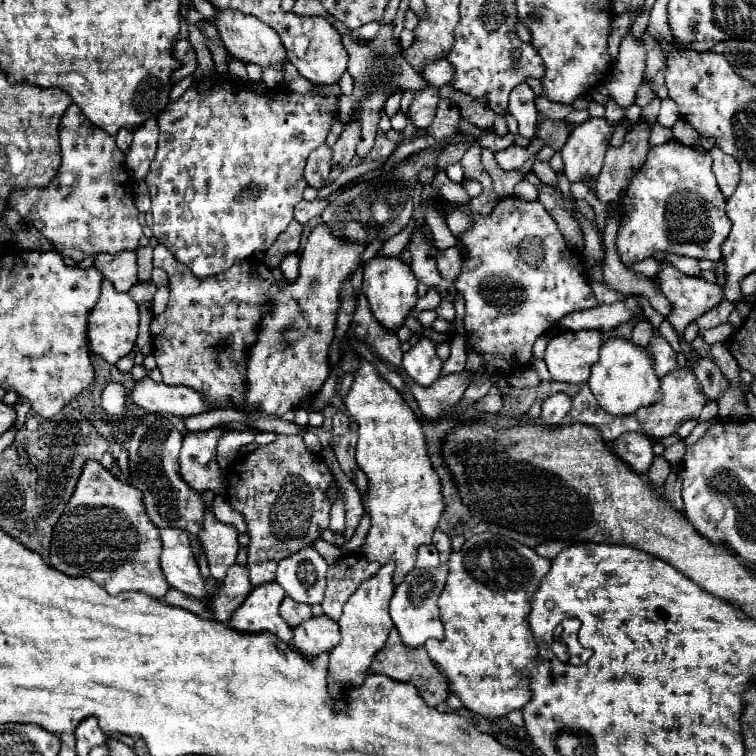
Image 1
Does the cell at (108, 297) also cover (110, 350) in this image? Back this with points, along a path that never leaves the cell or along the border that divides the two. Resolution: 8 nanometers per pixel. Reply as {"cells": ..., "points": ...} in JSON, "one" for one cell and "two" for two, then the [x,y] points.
{"cells":"one","points":[[111,324]]}

